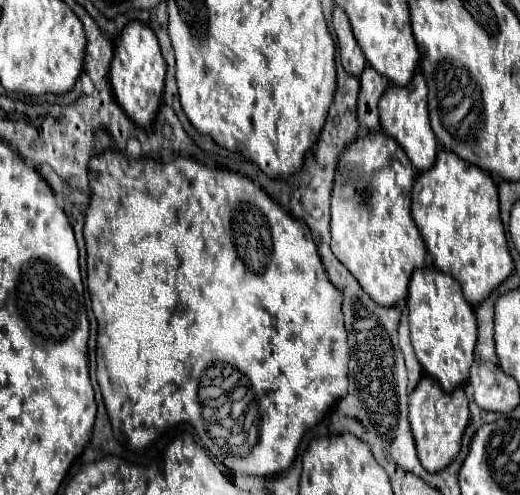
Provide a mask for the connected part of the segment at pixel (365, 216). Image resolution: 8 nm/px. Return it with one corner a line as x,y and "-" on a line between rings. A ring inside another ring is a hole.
383,132
357,136
339,156
331,192
331,248
379,306
395,306
407,296
415,268
425,266
425,242
411,218
413,164
403,148

